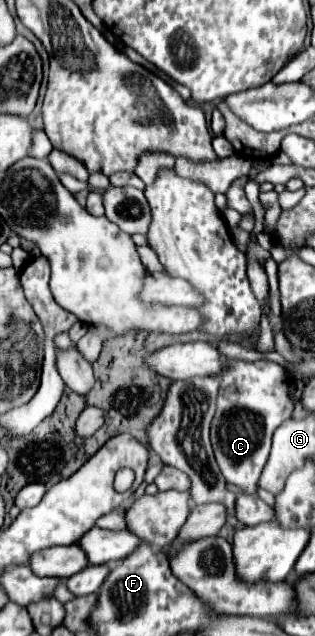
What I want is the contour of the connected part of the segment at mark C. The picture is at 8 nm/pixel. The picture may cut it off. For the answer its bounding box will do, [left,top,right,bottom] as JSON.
[210,361,294,495]

